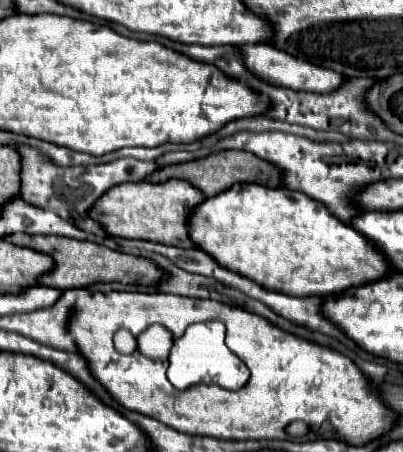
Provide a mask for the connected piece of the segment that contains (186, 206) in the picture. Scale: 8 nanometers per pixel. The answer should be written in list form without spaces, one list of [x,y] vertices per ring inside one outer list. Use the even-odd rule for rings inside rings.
[[[178,179],[166,183],[122,183],[112,187],[92,209],[92,217],[98,219],[112,237],[146,239],[174,247],[192,249],[196,243],[188,235],[188,217],[206,197],[194,189],[194,185]]]

